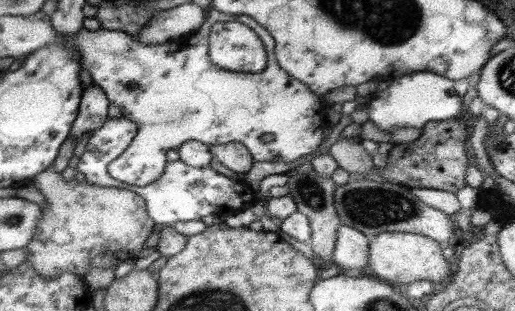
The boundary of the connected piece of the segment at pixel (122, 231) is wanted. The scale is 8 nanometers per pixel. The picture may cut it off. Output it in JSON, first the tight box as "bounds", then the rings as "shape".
{"bounds":[25,168,159,278],"shape":[[[54,168],[39,172],[32,179],[32,183],[44,195],[46,203],[44,208],[41,208],[34,238],[25,248],[28,252],[28,263],[40,276],[51,278],[70,272],[83,278],[96,267],[115,269],[126,260],[136,261],[150,234],[159,227],[147,213],[146,201],[131,190],[101,187],[86,180],[77,181],[75,178],[66,180],[61,173],[54,171]]]}

